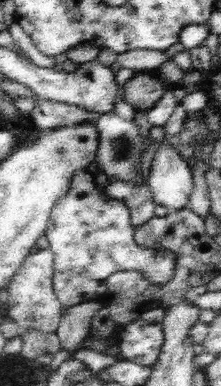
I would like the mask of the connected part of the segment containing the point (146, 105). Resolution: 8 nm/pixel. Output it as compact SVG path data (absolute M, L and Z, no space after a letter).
M137 73L123 85L125 101L136 111L147 112L167 92L170 86L161 83L155 74Z

